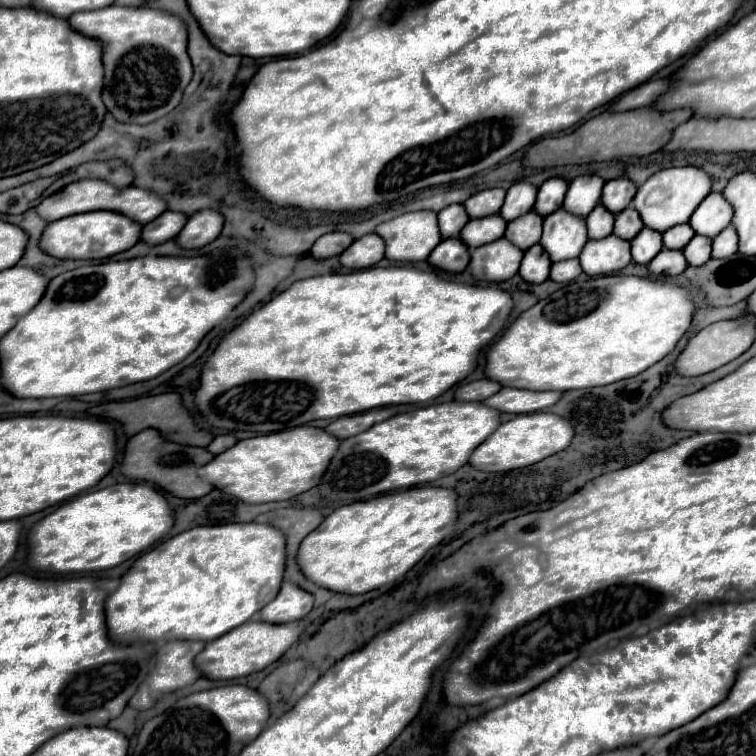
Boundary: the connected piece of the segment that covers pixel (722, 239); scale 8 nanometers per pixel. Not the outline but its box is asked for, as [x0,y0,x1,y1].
[711,225,737,259]

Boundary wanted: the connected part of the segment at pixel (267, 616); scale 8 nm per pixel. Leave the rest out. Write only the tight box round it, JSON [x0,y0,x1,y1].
[257,581,313,623]

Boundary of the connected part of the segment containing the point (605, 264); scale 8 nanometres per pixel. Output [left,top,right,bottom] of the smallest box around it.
[579,235,631,275]

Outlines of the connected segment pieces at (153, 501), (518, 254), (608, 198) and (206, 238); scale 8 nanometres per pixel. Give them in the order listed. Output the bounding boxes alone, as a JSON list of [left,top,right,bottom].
[[27,483,173,575],[471,239,523,283],[601,177,635,215],[177,211,223,249]]

